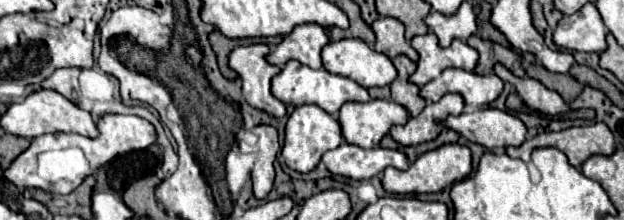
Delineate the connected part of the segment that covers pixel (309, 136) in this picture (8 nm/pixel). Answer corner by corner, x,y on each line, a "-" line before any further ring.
304,104
304,106
298,106
286,122
286,138
282,146
282,156
288,168
296,172
312,172
318,166
322,154
332,148
338,148
340,144
342,144
342,130
340,130
338,120
334,120
328,112
324,112
316,104

